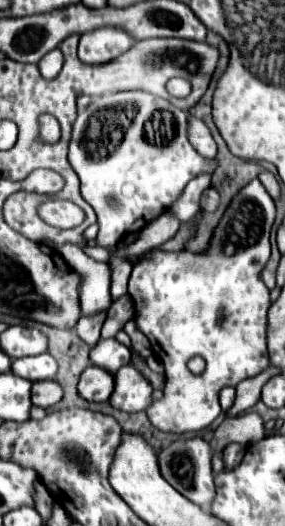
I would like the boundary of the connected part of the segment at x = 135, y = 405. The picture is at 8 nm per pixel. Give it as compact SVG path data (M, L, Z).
M124 365L118 369L118 385L114 385L110 405L126 413L144 411L154 403L152 393L154 389L144 375L134 365Z

